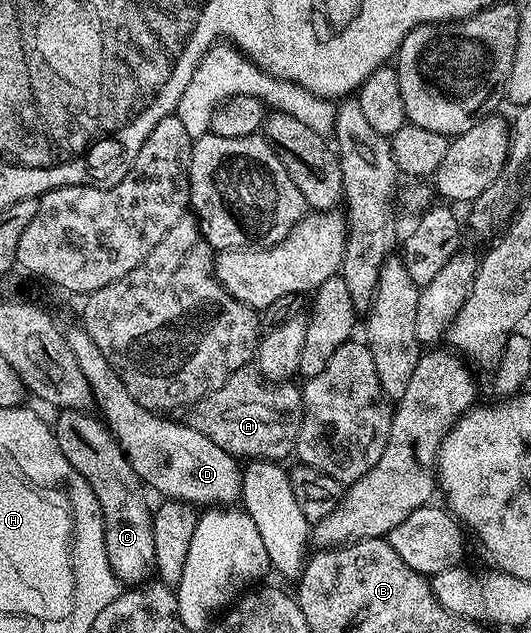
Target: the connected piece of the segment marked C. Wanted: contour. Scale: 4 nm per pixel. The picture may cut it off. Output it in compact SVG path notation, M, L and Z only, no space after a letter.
M65 409L58 414L59 418L53 421L57 447L61 447L61 455L69 459L73 471L81 475L89 483L97 503L101 507L103 516L103 538L105 539L105 555L109 561L109 567L114 571L115 577L127 587L135 587L140 583L146 582L155 571L155 556L153 555L153 516L152 506L147 506L148 494L145 492L143 481L133 471L129 459L123 453L110 430L96 417L90 417L92 414L78 409Z

